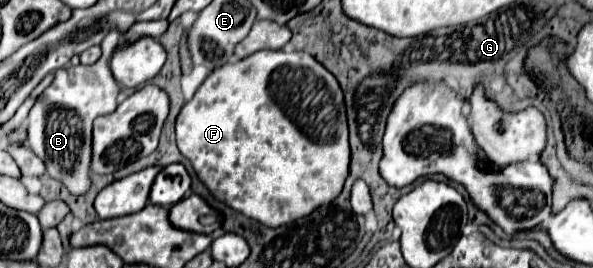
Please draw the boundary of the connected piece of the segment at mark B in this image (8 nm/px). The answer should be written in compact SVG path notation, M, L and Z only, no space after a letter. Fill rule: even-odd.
M109 33L101 43L103 55L93 65L71 65L55 73L51 85L37 97L27 117L27 143L47 165L47 173L59 179L73 195L83 195L89 189L91 161L91 125L99 115L113 113L117 107L119 87L111 75L109 59L119 45L119 35Z

